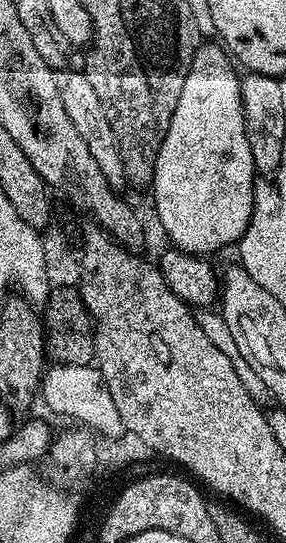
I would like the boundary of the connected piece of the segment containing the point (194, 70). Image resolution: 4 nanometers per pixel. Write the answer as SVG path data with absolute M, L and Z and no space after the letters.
M202 42L191 61L191 69L187 69L187 77L183 77L183 89L179 93L179 101L175 104L175 113L171 113L171 125L163 137L163 145L159 149L159 157L155 161L155 177L151 184L151 192L153 191L153 203L157 206L157 219L161 222L166 237L170 239L169 243L180 251L186 251L188 255L209 257L212 256L212 251L221 251L224 247L231 246L232 243L234 246L245 236L245 230L248 229L253 216L253 189L258 182L259 172L253 160L249 130L245 124L245 110L241 100L242 76L237 75L236 70L238 71L238 68L235 66L234 60L220 42Z

